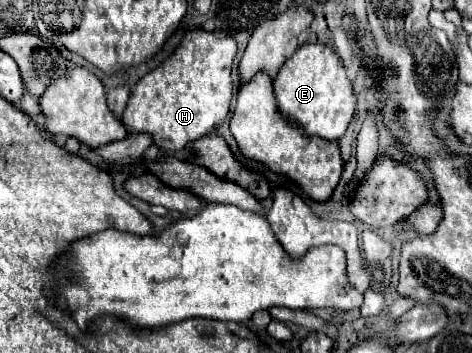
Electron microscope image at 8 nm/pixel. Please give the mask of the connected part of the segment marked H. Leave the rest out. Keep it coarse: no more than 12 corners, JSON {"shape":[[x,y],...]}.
{"shape":[[187,29],[121,121],[165,153],[229,113],[237,41]]}

